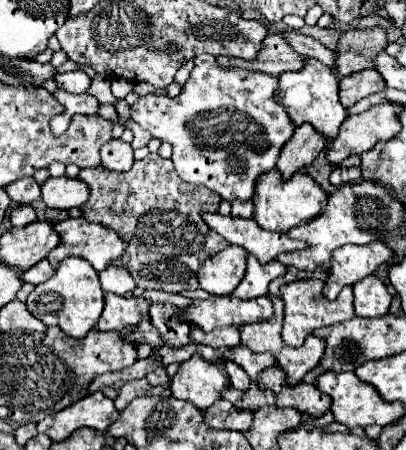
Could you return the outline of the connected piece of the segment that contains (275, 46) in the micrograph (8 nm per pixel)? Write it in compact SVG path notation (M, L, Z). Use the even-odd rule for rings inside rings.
M270 34L264 40L264 48L260 50L258 58L252 60L250 64L242 62L242 60L234 60L228 56L218 58L222 62L224 68L232 68L232 66L240 66L240 68L250 68L250 70L258 70L258 72L266 72L272 76L280 76L282 72L290 72L290 70L300 70L304 66L304 56L300 56L294 48L290 48L290 44L286 42L284 36L280 34Z

